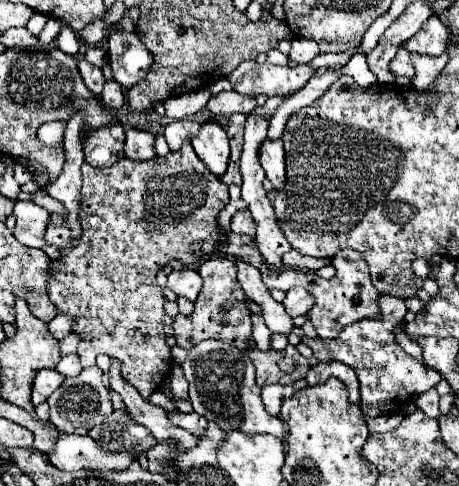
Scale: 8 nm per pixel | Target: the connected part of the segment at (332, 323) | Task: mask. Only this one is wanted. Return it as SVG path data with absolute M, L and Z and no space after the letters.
M229 231L229 243L225 245L225 249L219 249L219 253L237 255L239 249L251 265L257 265L267 289L287 291L287 289L293 289L293 287L303 287L305 291L309 291L315 297L315 305L309 311L309 319L311 319L311 323L313 323L313 327L315 327L315 331L321 339L337 337L341 333L341 329L349 323L355 323L355 321L361 321L361 319L379 319L381 317L381 309L379 309L379 297L381 295L375 289L375 285L371 283L367 261L359 251L343 249L341 253L337 253L333 257L333 267L337 269L337 275L333 279L323 279L315 271L307 271L307 269L291 269L291 271L289 269L271 269L265 263L265 259L261 257L261 253L259 253L259 249L255 247L253 241L245 243L243 235Z

